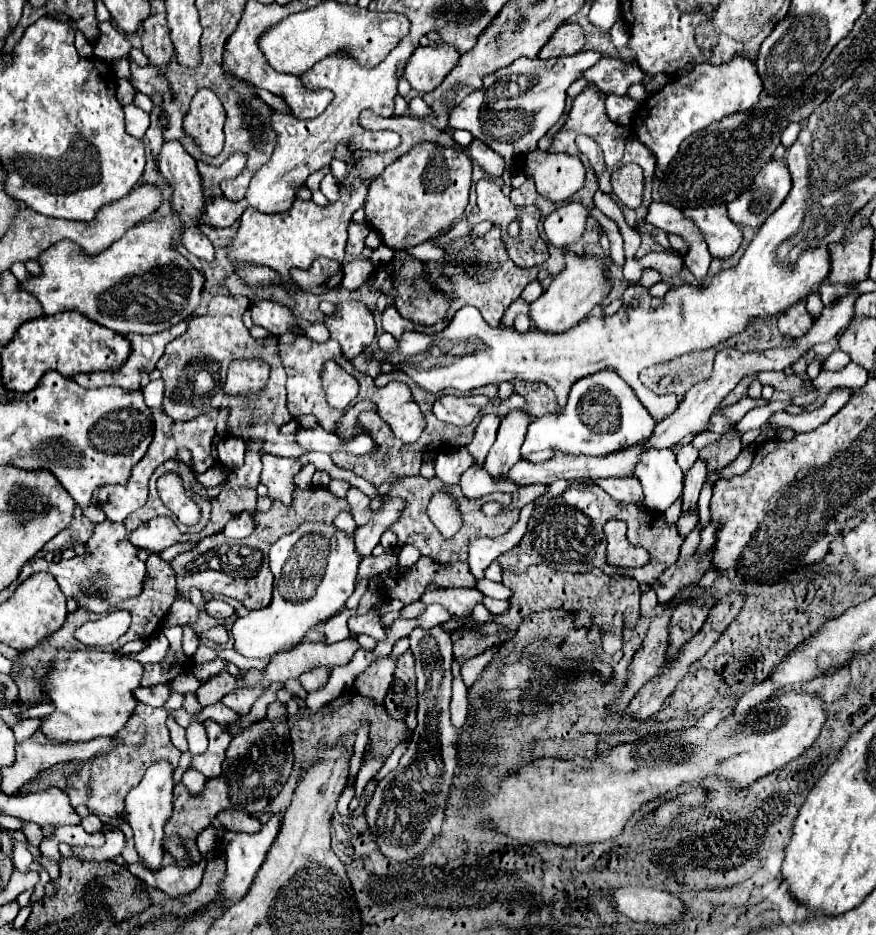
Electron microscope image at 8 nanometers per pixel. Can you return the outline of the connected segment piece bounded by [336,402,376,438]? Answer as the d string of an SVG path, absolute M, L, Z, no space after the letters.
M358 402L358 404L350 406L350 408L346 410L346 414L342 416L336 434L342 436L342 438L346 438L346 436L354 436L354 434L360 434L360 428L358 428L358 424L356 424L358 414L360 414L362 410L374 410L374 408L376 408L376 406L374 406L372 402Z

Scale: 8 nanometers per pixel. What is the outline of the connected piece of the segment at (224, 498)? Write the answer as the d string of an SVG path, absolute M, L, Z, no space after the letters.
M226 482L220 484L220 494L211 501L211 517L201 531L201 540L219 533L230 518L240 512L256 512L256 490L254 488L230 488Z

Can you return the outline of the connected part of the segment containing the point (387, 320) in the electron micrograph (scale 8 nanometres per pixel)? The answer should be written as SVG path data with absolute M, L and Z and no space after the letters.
M394 306L384 308L384 312L382 312L382 328L384 328L384 332L392 334L395 340L400 340L402 334L406 331L425 331L424 326L416 326L410 320L403 318Z

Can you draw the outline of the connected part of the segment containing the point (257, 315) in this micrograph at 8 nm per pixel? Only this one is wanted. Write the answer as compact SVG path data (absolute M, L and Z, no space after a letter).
M256 300L250 306L250 314L252 314L254 324L264 326L274 336L282 336L290 332L290 326L296 326L296 320L286 306L274 304L268 300Z

